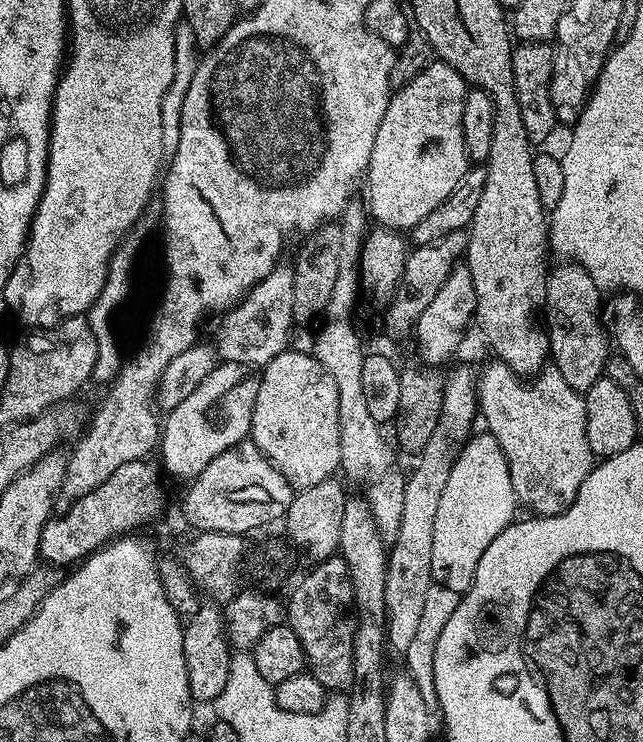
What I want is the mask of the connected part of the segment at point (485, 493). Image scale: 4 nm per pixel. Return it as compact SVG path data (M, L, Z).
M486 430L475 436L453 459L450 478L446 478L446 490L442 490L442 502L438 502L438 515L434 518L432 578L459 594L467 592L474 582L474 570L478 570L486 546L518 516L518 501L502 448Z

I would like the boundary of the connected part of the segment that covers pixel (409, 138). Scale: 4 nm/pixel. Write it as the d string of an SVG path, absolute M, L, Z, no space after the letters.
M436 58L416 76L407 77L403 83L405 84L401 88L399 85L393 91L386 106L386 114L382 114L382 126L378 126L378 134L374 138L374 150L370 150L370 162L366 173L366 184L368 180L367 211L379 227L393 230L411 230L418 222L422 222L422 218L426 218L426 214L430 214L430 210L435 210L438 207L438 202L450 198L450 190L454 190L454 186L458 186L462 174L466 174L466 170L470 166L462 138L462 106L466 102L466 94L470 87L468 81L462 78L462 74L458 74L458 70L454 70L454 66L450 66L445 60Z

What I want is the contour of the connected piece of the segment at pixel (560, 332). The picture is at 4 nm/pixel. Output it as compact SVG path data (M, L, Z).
M560 262L549 271L542 320L548 334L550 360L566 380L566 386L581 394L602 379L610 355L610 336L605 325L604 328L600 325L600 316L596 313L602 308L600 296L602 289L578 263Z

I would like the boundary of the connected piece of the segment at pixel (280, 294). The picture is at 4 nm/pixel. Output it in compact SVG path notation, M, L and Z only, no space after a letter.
M281 262L253 288L249 288L235 308L223 313L221 320L224 321L220 328L224 331L224 341L218 344L219 355L233 364L263 366L279 352L285 351L290 344L288 327L294 324L291 312L293 293L292 268Z

